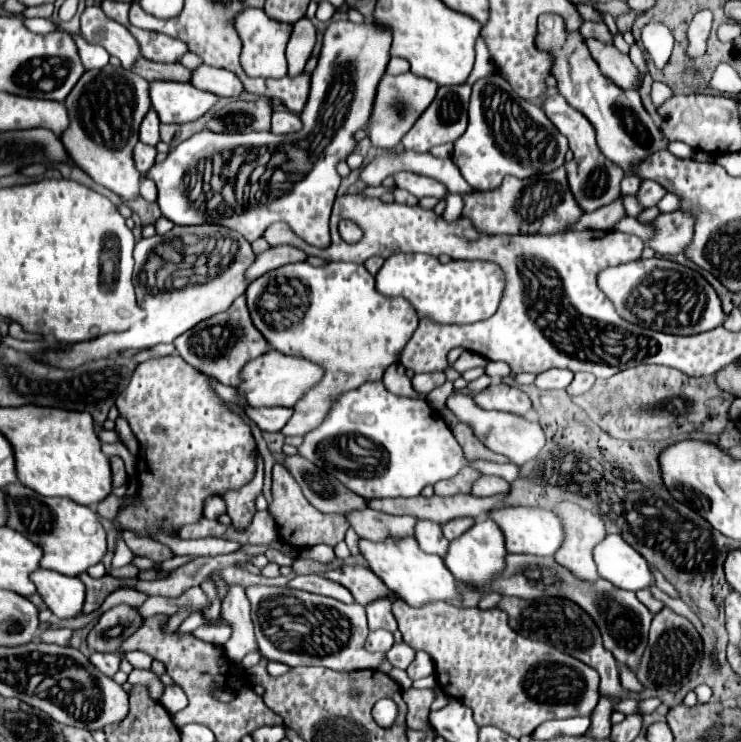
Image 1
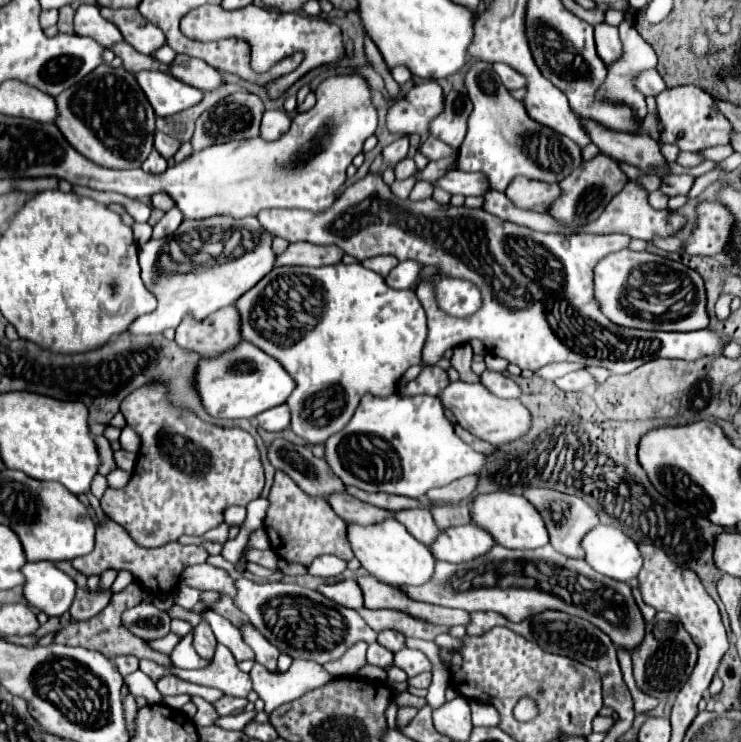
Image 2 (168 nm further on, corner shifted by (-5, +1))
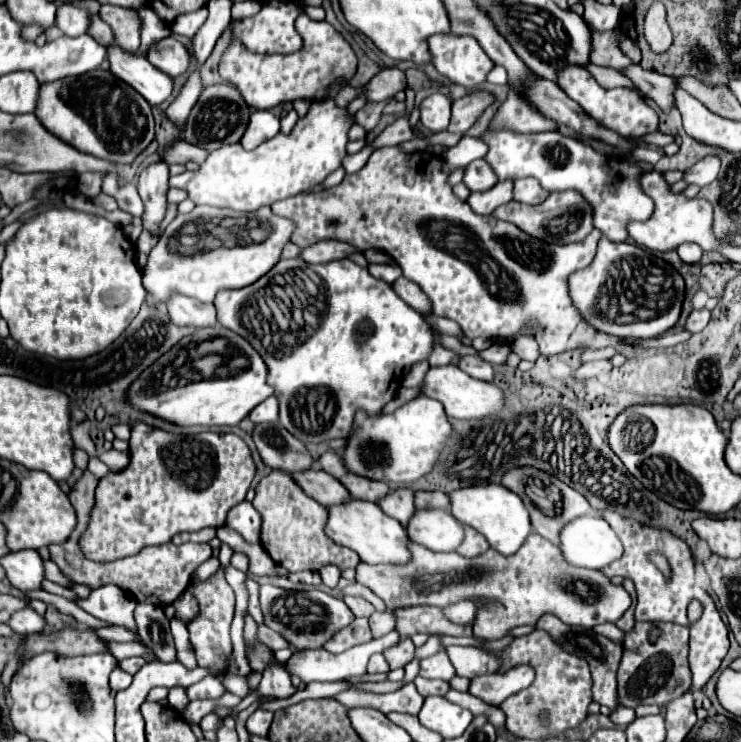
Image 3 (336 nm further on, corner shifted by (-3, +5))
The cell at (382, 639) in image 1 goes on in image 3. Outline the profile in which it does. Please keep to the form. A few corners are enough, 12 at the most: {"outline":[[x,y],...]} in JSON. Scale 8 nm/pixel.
{"outline":[[374,654],[368,662],[368,674],[388,672],[390,666],[382,654]]}

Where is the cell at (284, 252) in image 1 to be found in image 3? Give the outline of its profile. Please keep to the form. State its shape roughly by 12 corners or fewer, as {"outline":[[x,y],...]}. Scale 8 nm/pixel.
{"outline":[[320,240],[302,248],[308,264],[324,264],[356,252],[340,240]]}

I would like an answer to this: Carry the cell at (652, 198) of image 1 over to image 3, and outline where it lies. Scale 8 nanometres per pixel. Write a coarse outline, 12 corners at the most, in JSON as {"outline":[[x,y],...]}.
{"outline":[[708,156],[694,164],[684,180],[706,186],[720,170],[720,160]]}

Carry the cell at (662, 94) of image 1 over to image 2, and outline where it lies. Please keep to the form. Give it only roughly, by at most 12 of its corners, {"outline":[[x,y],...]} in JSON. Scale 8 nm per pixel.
{"outline":[[644,70],[634,78],[644,96],[658,96],[666,84],[656,70]]}

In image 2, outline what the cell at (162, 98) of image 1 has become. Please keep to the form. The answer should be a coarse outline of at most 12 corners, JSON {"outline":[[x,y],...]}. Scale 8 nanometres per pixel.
{"outline":[[166,72],[134,74],[156,116],[172,116],[202,92]]}

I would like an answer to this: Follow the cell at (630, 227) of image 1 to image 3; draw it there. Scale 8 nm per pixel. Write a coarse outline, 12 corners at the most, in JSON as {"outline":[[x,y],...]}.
{"outline":[[680,244],[678,256],[690,264],[698,262],[702,248],[698,244]]}

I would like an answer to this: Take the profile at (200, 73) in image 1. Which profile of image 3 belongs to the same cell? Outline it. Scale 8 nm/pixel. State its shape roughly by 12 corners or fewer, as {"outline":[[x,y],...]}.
{"outline":[[164,38],[148,60],[176,78],[190,68],[190,54],[176,38]]}

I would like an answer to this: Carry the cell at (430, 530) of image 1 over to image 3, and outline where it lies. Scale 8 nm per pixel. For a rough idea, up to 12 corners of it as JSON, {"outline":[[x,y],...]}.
{"outline":[[398,488],[378,502],[384,514],[408,526],[416,514],[414,490]]}

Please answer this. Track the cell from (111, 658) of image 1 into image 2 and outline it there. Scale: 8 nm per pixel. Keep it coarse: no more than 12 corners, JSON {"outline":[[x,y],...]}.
{"outline":[[118,656],[114,664],[122,676],[138,670],[138,658]]}

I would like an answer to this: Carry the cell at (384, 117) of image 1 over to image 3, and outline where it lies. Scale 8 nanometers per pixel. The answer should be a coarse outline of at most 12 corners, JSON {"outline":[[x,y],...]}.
{"outline":[[434,92],[420,104],[420,124],[442,132],[450,98]]}

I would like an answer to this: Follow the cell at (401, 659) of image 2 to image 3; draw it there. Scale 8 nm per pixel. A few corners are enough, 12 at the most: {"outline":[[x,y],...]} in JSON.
{"outline":[[448,654],[424,658],[419,676],[450,682],[456,676]]}

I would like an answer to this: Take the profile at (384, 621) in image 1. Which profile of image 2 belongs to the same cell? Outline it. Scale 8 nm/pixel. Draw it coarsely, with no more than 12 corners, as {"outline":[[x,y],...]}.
{"outline":[[394,630],[378,634],[390,652],[406,648],[406,638]]}

